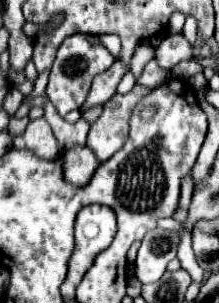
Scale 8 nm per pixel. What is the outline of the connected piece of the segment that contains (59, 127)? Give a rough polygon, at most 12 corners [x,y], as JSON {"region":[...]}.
{"region":[[44,93],[44,117],[65,155],[75,145],[83,145],[89,123],[79,119],[69,125],[59,119]]}

